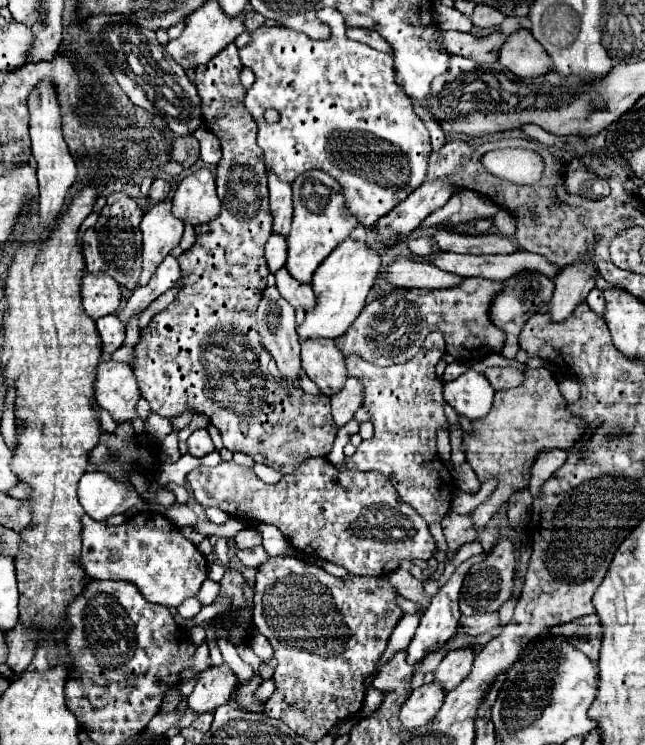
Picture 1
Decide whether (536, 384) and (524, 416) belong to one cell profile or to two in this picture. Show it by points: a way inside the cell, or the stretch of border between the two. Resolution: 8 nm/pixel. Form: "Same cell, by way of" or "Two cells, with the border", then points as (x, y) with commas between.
Same cell, by way of (526, 398)

